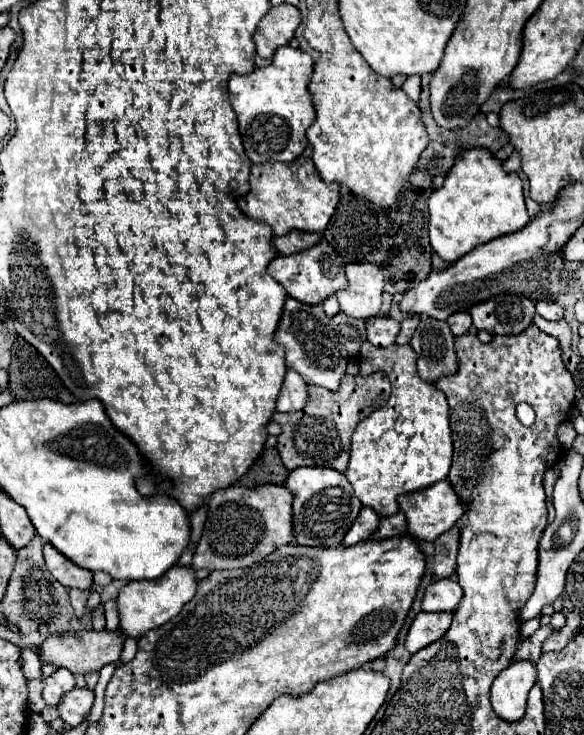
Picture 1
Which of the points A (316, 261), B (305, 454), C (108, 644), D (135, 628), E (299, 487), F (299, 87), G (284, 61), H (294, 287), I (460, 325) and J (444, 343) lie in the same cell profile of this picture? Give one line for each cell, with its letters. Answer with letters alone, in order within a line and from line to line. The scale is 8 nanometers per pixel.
A H
B
C
D
E
F G
I
J

